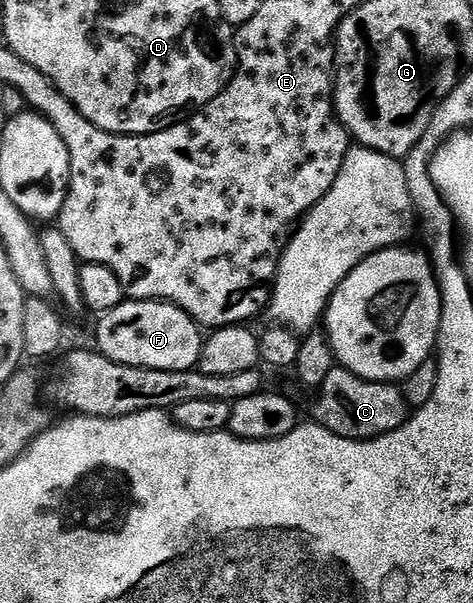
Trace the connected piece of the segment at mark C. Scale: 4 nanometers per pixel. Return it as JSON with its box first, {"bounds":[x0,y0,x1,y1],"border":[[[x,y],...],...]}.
{"bounds":[312,367,411,441],"border":[[[337,367],[331,371],[331,375],[327,375],[327,379],[321,384],[320,389],[316,390],[315,397],[317,397],[317,402],[313,405],[312,420],[316,424],[322,425],[324,429],[332,429],[341,437],[356,441],[366,441],[372,437],[395,431],[411,413],[410,406],[405,404],[405,396],[401,394],[401,390],[396,384],[368,381],[351,371]]]}

